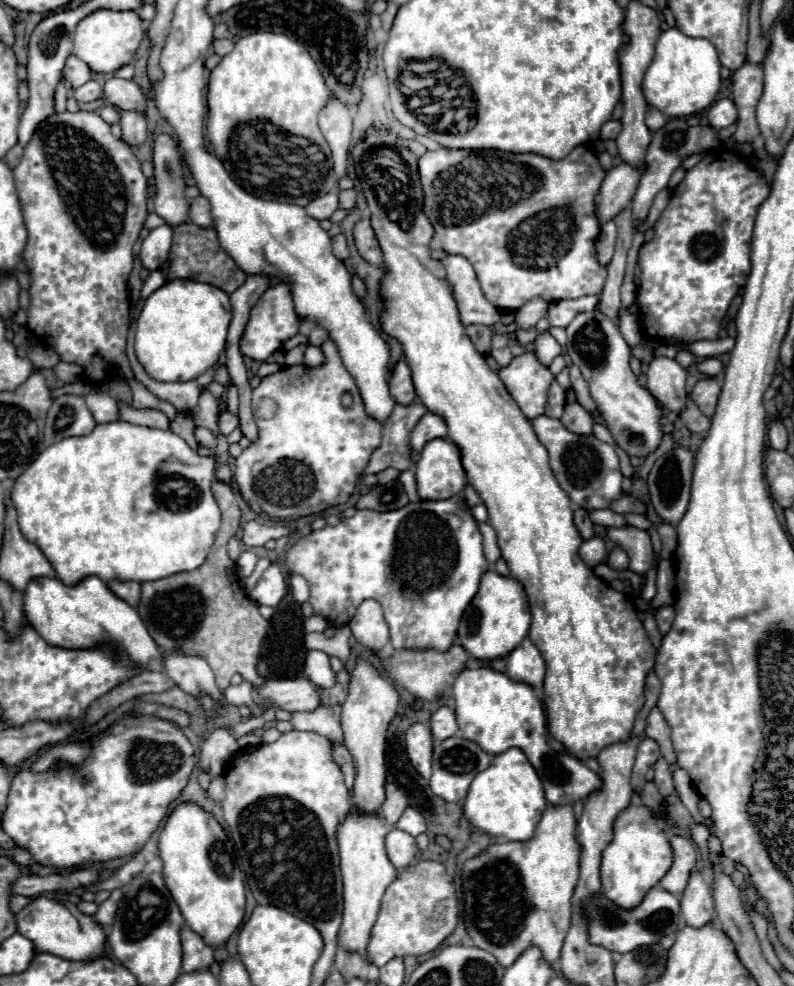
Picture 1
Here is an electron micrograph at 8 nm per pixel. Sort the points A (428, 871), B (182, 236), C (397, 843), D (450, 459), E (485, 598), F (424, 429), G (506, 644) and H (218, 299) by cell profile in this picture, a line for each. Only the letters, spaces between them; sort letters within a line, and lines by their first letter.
A
B
C
D
E G
F
H

